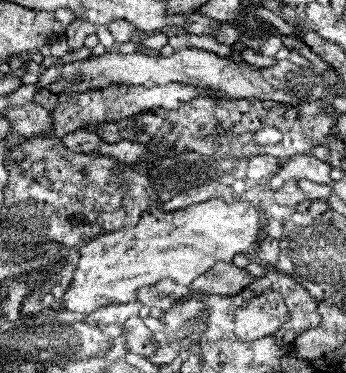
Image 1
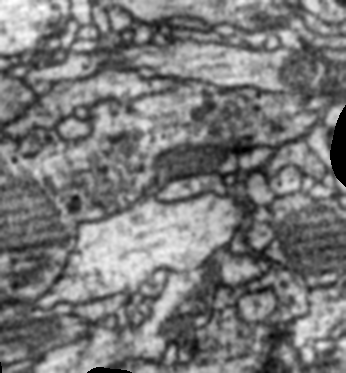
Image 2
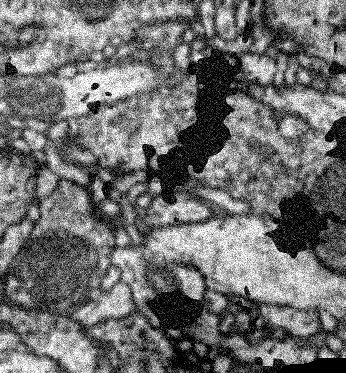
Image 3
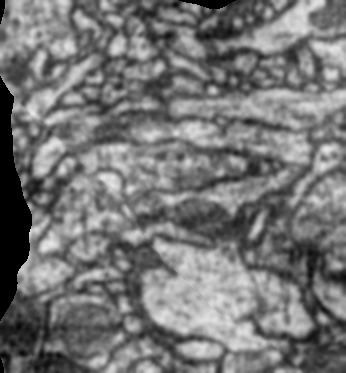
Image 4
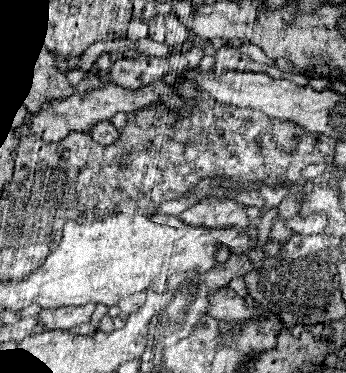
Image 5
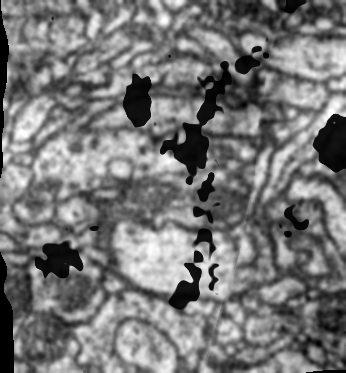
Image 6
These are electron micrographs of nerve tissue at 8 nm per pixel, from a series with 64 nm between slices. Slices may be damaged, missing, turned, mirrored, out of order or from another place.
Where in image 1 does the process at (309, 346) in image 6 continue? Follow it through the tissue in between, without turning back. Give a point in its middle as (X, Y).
(118, 346)

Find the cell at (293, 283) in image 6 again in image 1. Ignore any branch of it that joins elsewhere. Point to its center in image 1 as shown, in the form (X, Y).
(116, 314)

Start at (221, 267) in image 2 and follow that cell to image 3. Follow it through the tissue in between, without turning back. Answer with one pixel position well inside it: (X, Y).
(117, 304)

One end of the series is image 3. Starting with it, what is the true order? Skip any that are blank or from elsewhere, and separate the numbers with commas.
3, 5, 2, 1, 4, 6

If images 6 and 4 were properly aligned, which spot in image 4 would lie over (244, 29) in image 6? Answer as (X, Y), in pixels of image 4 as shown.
(234, 44)

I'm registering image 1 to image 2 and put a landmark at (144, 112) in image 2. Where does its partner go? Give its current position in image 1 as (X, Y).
(147, 124)

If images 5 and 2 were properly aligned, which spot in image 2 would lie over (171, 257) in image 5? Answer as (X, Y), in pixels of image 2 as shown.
(186, 237)

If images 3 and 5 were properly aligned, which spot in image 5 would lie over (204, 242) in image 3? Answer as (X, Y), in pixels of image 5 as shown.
(149, 247)

